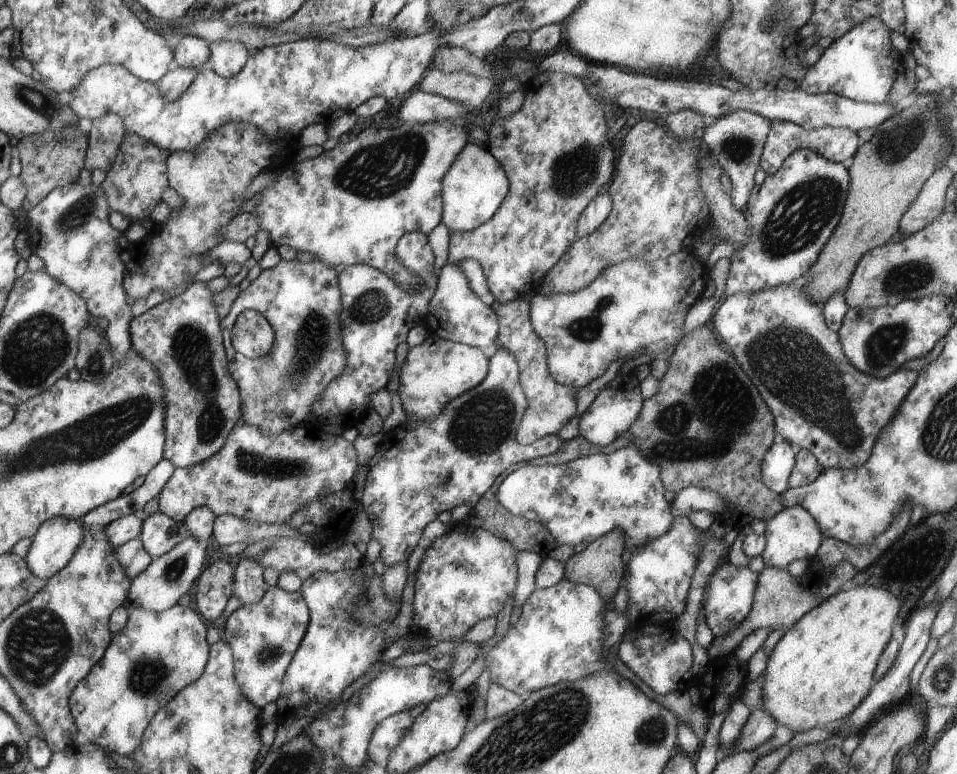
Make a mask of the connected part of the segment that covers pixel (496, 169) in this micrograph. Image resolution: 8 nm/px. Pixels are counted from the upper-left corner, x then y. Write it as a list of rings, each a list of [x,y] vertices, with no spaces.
[[[468,144],[443,178],[441,197],[444,223],[451,231],[473,231],[493,218],[509,194],[509,177],[500,161],[488,148]]]

